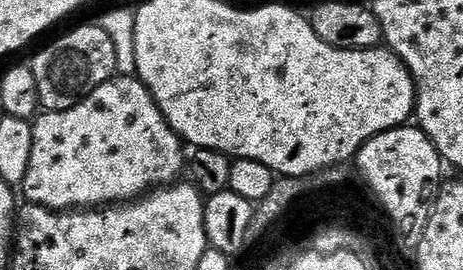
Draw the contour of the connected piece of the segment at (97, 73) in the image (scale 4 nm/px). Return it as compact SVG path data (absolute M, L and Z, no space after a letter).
M101 24L78 26L63 38L56 39L51 46L44 47L32 61L32 69L41 109L46 112L67 110L80 105L100 88L100 84L118 74L116 47Z

